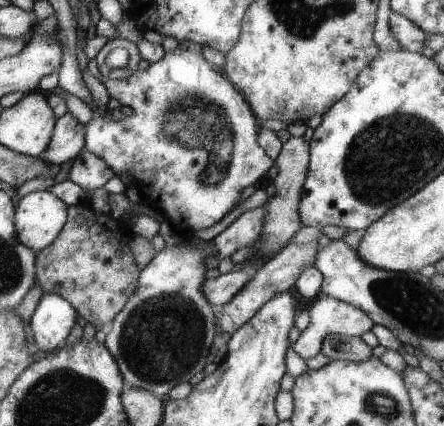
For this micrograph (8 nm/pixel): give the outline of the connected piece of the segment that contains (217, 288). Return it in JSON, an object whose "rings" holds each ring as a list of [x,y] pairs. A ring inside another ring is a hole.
{"rings":[[[232,268],[226,274],[218,274],[213,279],[205,279],[202,284],[203,296],[211,306],[224,305],[243,288],[250,278],[246,271]]]}

